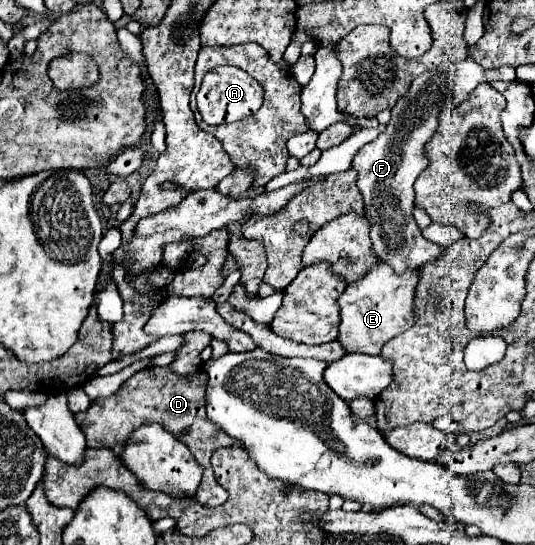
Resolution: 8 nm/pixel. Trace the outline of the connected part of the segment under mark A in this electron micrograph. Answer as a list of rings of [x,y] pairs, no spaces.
[[[219,66],[204,76],[197,93],[197,107],[205,123],[221,125],[253,115],[261,107],[263,95],[262,86],[247,72],[235,66]]]

